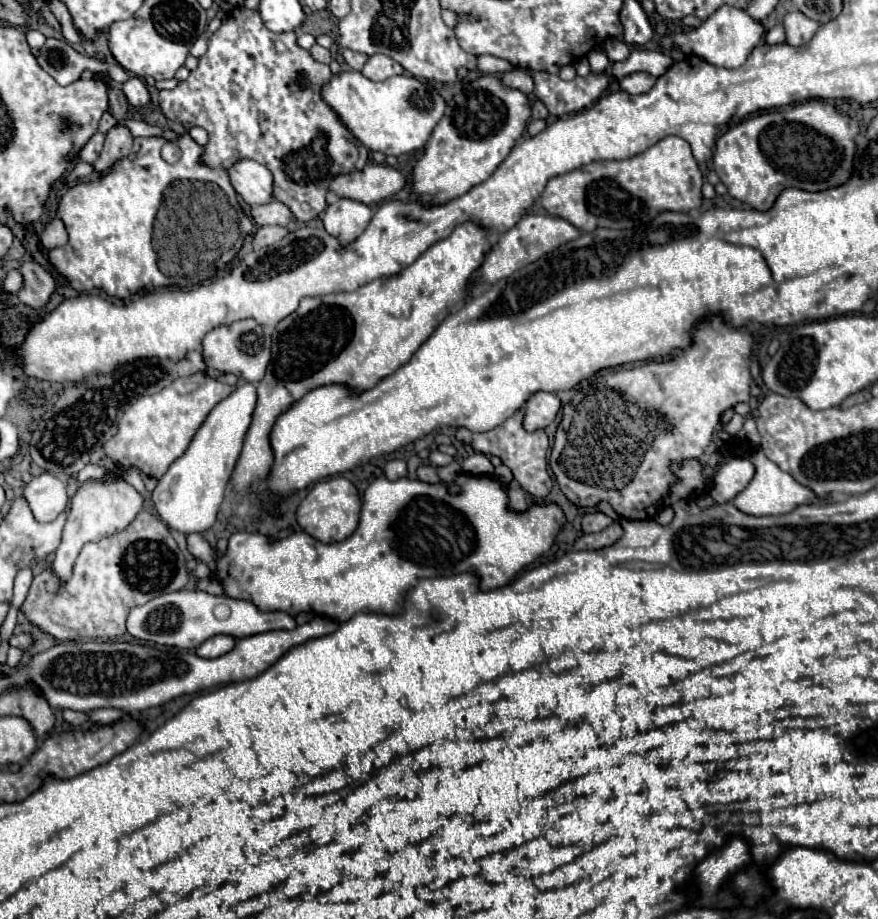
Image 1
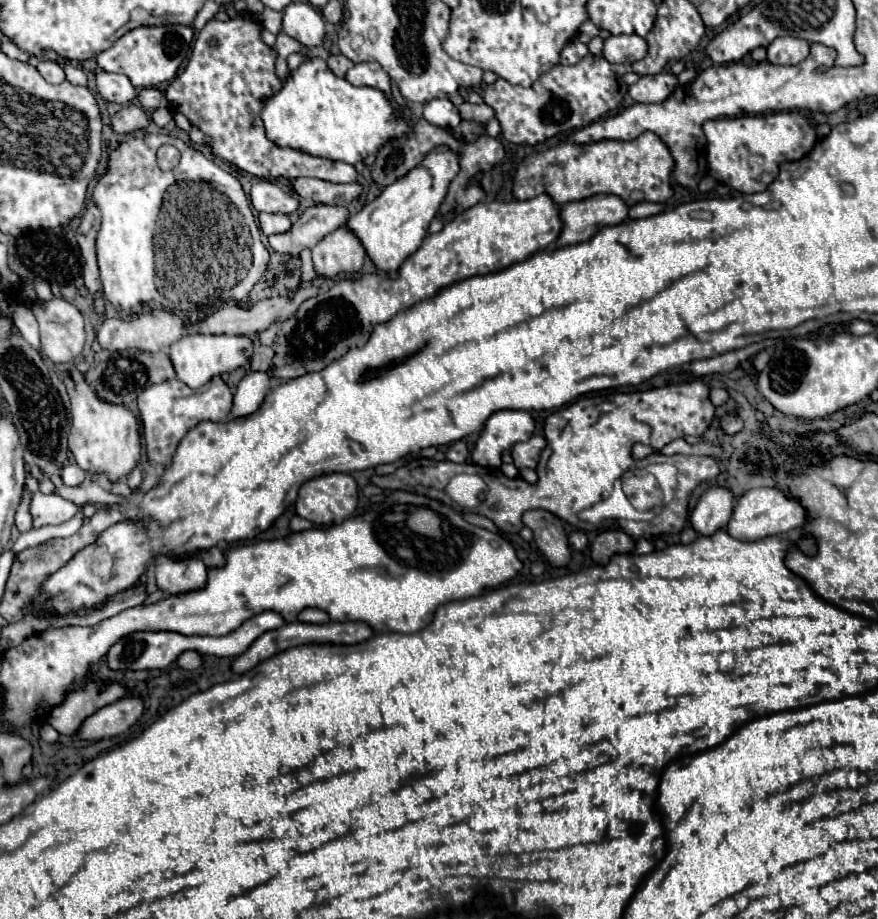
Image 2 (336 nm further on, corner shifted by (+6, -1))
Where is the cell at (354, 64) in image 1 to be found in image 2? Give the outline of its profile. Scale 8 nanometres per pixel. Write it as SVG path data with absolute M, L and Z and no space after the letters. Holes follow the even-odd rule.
M330 55L330 59L328 59L328 67L334 71L334 75L338 75L338 77L344 77L346 75L346 71L352 67L354 63L348 59L348 57L344 57L344 55Z

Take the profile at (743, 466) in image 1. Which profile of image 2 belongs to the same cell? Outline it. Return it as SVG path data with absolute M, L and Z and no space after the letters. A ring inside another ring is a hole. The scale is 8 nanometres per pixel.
M714 485L702 493L698 499L690 521L698 533L714 533L720 527L728 525L728 519L734 509L734 493L728 487Z

